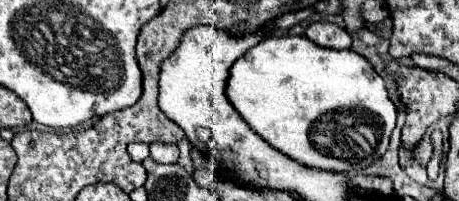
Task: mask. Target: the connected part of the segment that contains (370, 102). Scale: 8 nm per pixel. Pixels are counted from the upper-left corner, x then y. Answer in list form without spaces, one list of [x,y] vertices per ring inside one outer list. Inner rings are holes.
[[[271,36],[255,44],[235,60],[225,94],[249,128],[291,160],[349,176],[387,152],[397,118],[385,80],[361,54],[321,48],[305,36]]]

